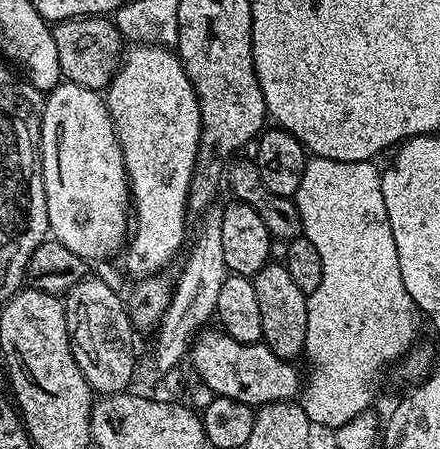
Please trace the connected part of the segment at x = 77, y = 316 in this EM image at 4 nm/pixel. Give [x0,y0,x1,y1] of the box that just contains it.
[63,276,137,395]

